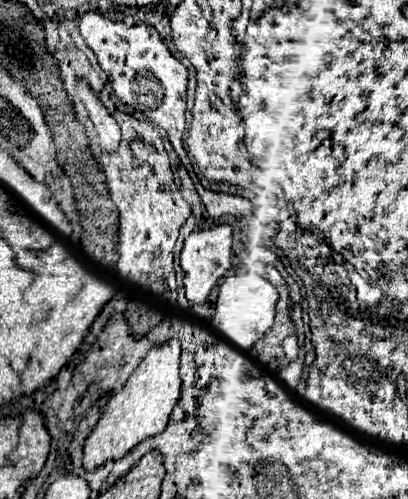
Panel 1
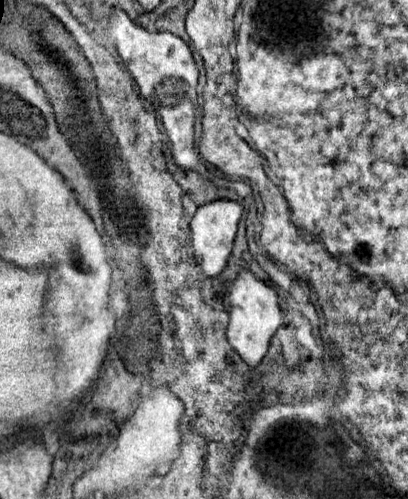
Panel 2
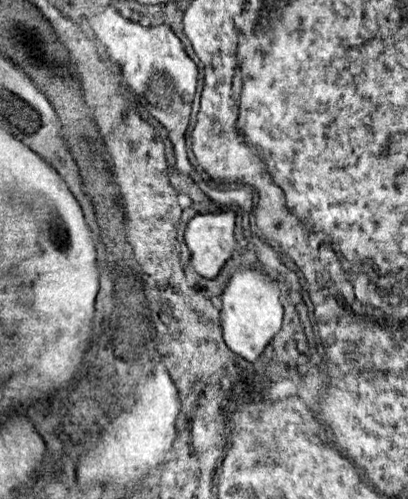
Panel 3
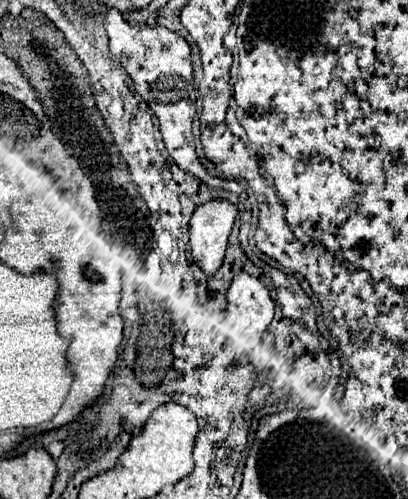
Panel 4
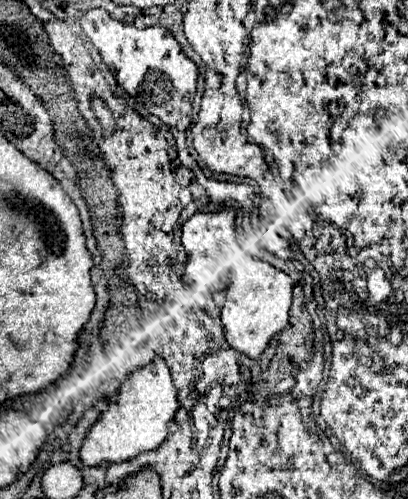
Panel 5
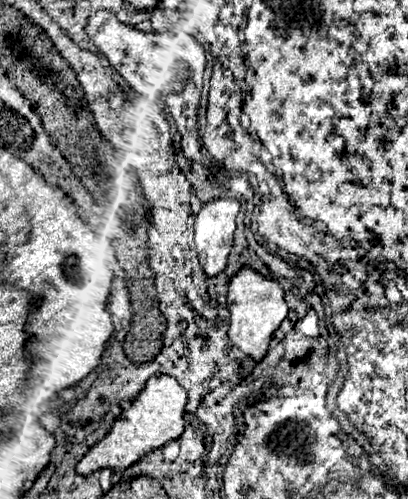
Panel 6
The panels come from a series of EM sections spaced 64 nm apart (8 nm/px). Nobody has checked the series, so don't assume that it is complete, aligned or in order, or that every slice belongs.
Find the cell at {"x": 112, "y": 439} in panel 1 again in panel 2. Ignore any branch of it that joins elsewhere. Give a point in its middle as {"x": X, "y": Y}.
{"x": 149, "y": 439}

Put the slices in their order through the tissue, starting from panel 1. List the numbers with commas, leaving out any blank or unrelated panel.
1, 5, 3, 6, 2, 4

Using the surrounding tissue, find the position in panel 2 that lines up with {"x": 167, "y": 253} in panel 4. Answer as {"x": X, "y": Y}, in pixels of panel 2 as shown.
{"x": 169, "y": 253}

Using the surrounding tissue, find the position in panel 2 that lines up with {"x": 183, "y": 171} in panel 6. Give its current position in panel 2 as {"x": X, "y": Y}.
{"x": 174, "y": 177}

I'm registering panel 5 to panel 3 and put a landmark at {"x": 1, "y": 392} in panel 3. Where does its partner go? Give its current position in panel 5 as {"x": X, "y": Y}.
{"x": 0, "y": 391}

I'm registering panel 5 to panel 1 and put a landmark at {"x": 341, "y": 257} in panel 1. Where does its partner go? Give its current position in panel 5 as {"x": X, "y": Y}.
{"x": 358, "y": 248}

